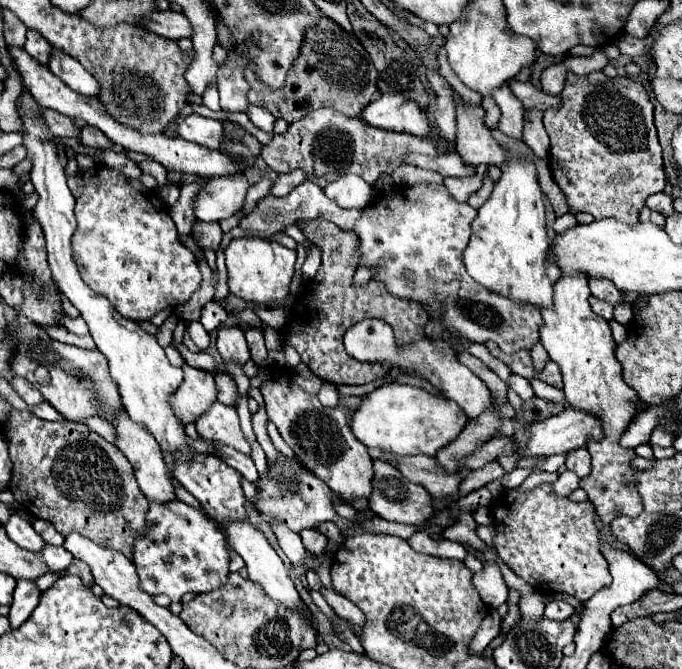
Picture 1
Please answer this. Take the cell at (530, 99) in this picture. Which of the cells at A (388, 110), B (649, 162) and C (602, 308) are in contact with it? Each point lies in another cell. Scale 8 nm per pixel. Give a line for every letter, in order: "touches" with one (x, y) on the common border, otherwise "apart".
A: apart
B: touches (557, 107)
C: apart

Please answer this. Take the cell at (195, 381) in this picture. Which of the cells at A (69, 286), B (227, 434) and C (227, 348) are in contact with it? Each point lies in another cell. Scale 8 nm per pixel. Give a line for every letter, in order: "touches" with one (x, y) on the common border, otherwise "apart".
A: touches (174, 394)
B: touches (205, 411)
C: apart

